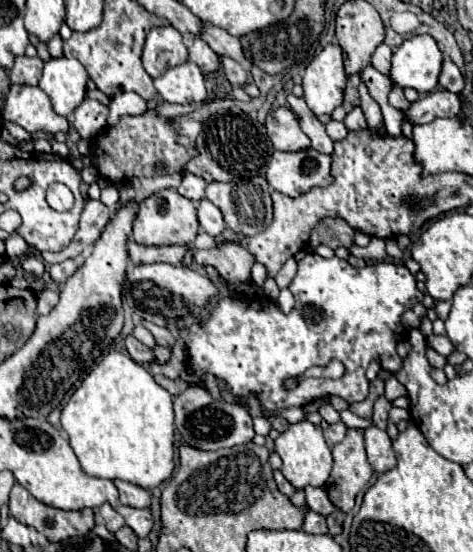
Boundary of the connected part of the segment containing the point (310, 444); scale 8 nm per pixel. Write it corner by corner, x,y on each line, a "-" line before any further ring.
297,422
291,424
281,436
275,440
275,450
283,460
281,472
283,476
295,486
295,488
305,488
305,486
323,486
331,474
333,468
333,456
331,448
327,446
323,438
321,426
315,426
311,422

